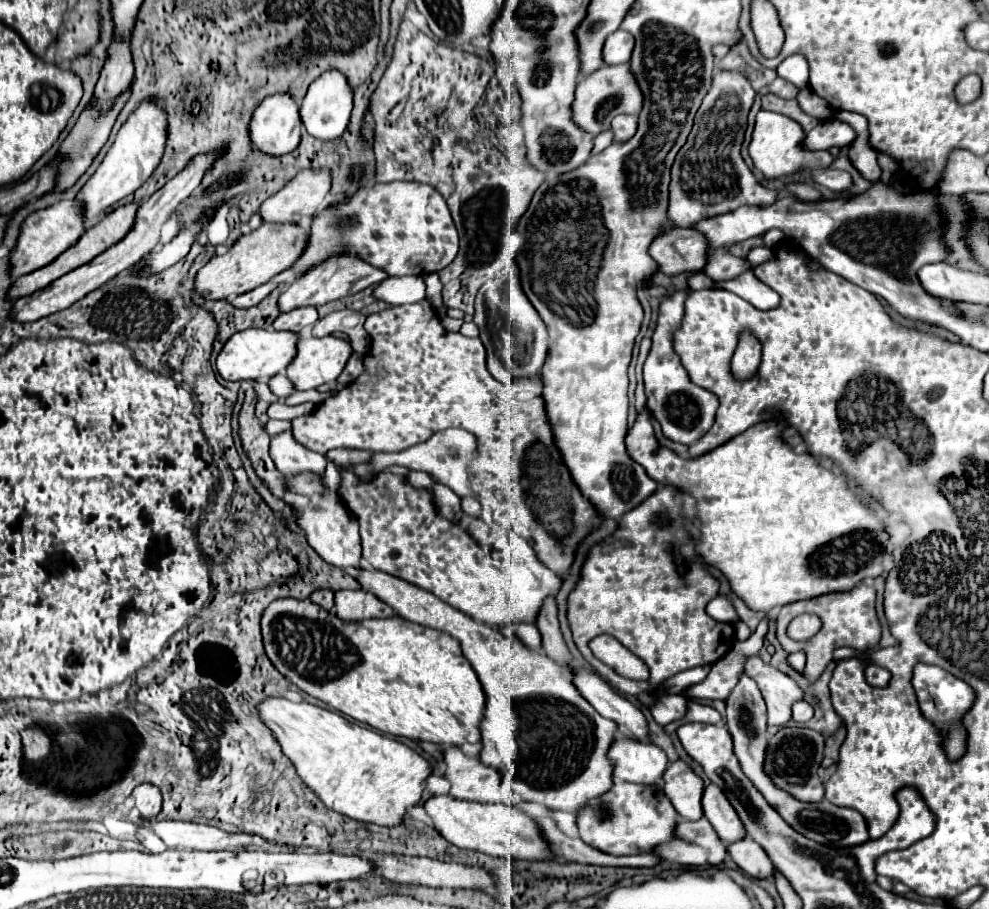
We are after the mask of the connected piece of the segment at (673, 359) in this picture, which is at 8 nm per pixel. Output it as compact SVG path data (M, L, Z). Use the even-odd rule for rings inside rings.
M676 290L670 296L666 296L660 304L658 324L652 334L652 348L644 362L644 386L646 386L648 410L654 418L658 418L664 436L672 442L690 446L690 444L698 442L714 424L714 416L718 410L718 398L712 392L696 386L688 378L688 374L686 374L684 366L680 364L680 358L672 346L672 336L680 328L680 322L684 316L686 296L688 296L686 290Z

